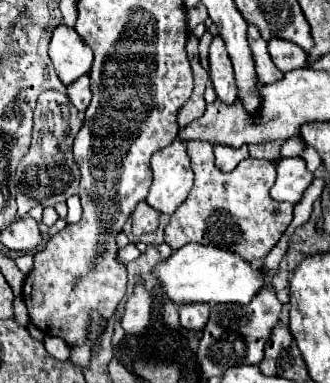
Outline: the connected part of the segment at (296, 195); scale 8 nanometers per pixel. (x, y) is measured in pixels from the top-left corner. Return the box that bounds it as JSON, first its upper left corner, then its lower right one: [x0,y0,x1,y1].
[270,157,313,203]

